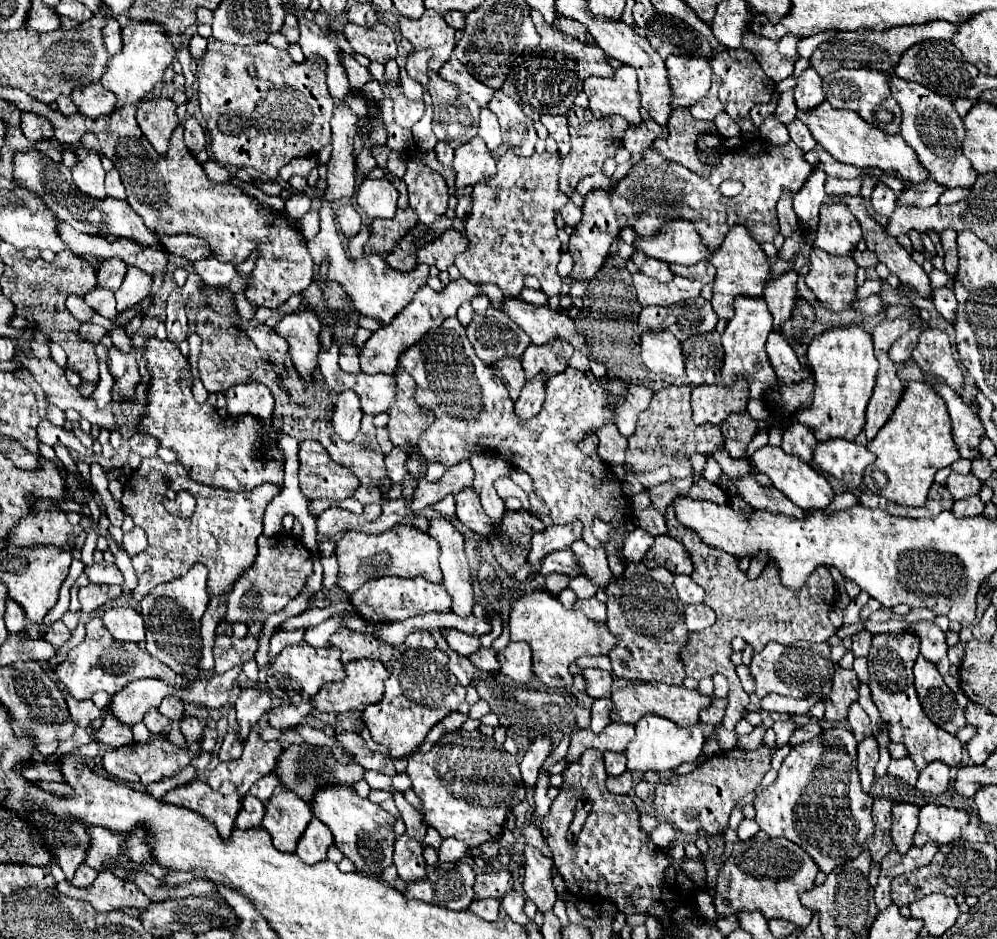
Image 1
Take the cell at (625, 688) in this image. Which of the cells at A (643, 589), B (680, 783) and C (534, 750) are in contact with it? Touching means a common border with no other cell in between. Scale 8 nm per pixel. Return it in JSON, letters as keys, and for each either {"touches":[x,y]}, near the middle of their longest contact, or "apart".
{"A":{"touches":[647,682]},"B":"apart","C":"apart"}

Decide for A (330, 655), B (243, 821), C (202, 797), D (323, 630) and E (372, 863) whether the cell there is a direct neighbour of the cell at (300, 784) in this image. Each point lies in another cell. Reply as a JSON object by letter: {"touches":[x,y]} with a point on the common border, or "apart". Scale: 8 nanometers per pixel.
{"A":"apart","B":"apart","C":"apart","D":"apart","E":{"touches":[328,785]}}

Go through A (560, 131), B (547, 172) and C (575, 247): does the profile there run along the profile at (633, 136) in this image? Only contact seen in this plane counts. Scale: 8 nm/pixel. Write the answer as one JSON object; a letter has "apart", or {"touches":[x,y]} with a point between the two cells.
{"A":"apart","B":"apart","C":{"touches":[643,153]}}

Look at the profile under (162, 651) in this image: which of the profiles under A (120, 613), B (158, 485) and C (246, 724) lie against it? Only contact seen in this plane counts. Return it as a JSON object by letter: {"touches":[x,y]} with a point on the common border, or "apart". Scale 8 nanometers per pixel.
{"A":{"touches":[143,621]},"B":{"touches":[179,577]},"C":"apart"}

